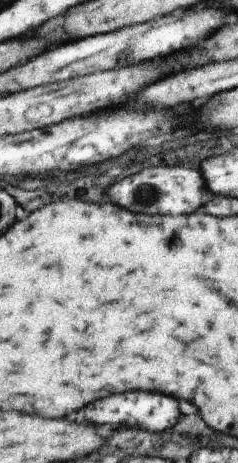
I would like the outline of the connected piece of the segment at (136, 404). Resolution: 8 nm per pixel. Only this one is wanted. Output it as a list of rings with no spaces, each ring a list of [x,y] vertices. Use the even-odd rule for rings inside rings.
[[[124,392],[124,394],[114,394],[104,400],[96,400],[88,404],[84,408],[84,414],[90,425],[123,424],[124,427],[138,427],[143,431],[161,433],[178,422],[180,418],[178,408],[180,408],[178,400],[172,396],[164,396],[156,392]]]

